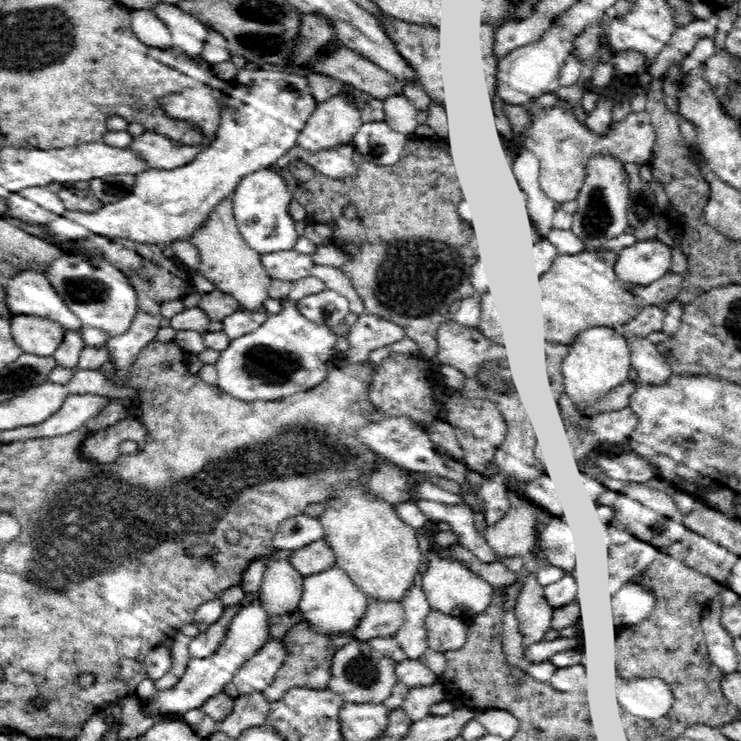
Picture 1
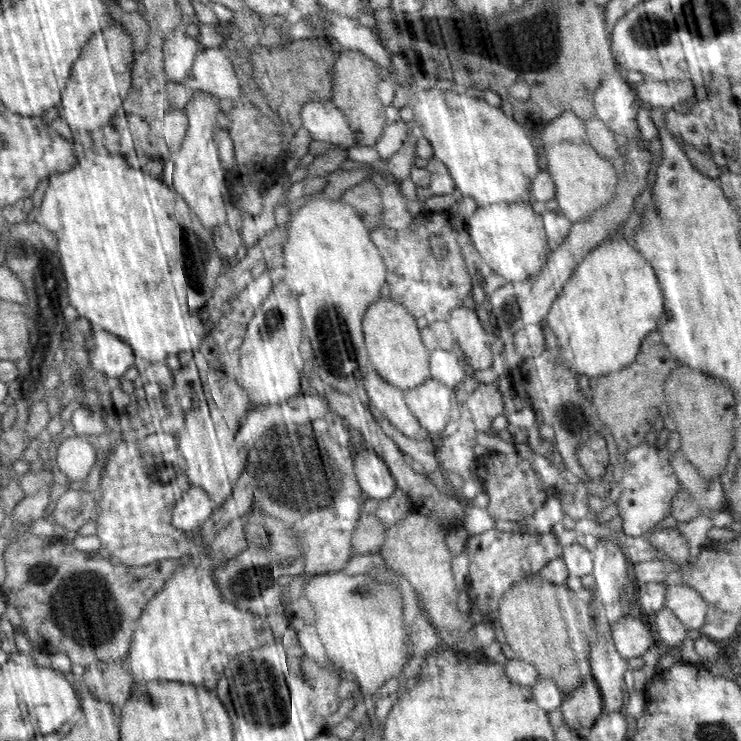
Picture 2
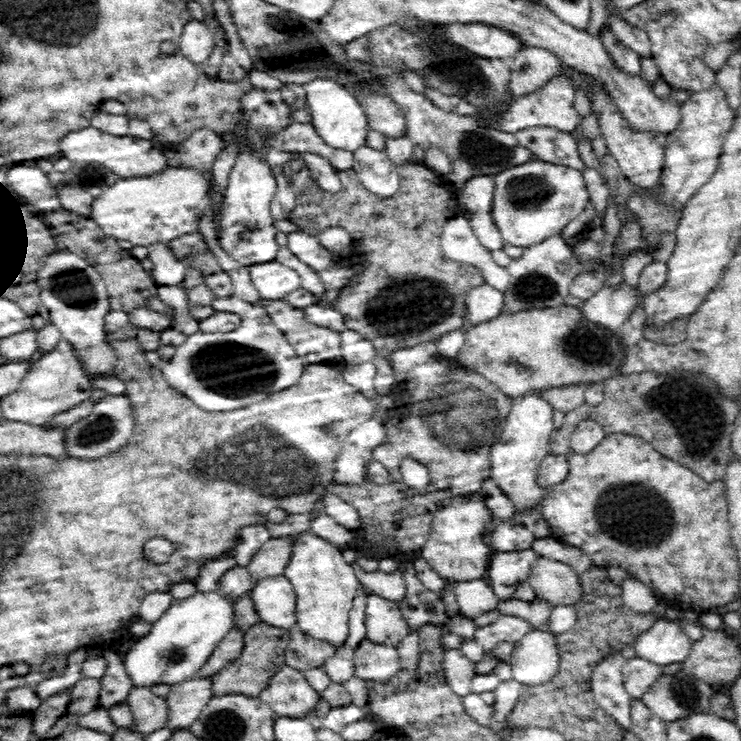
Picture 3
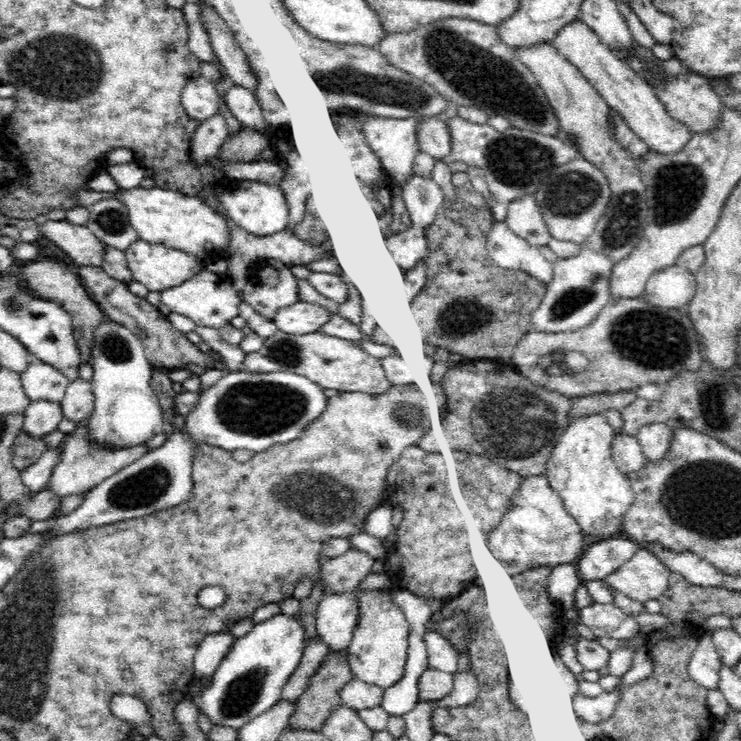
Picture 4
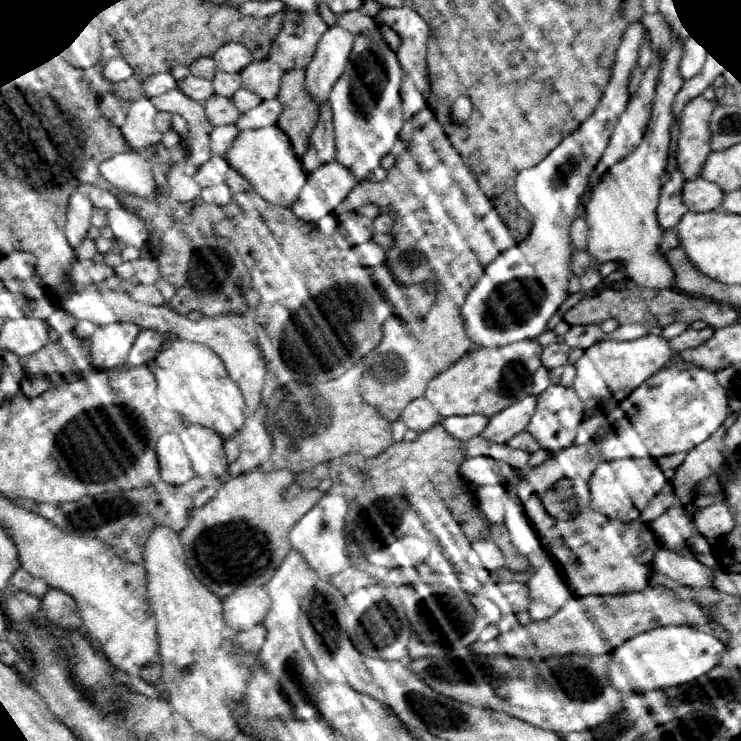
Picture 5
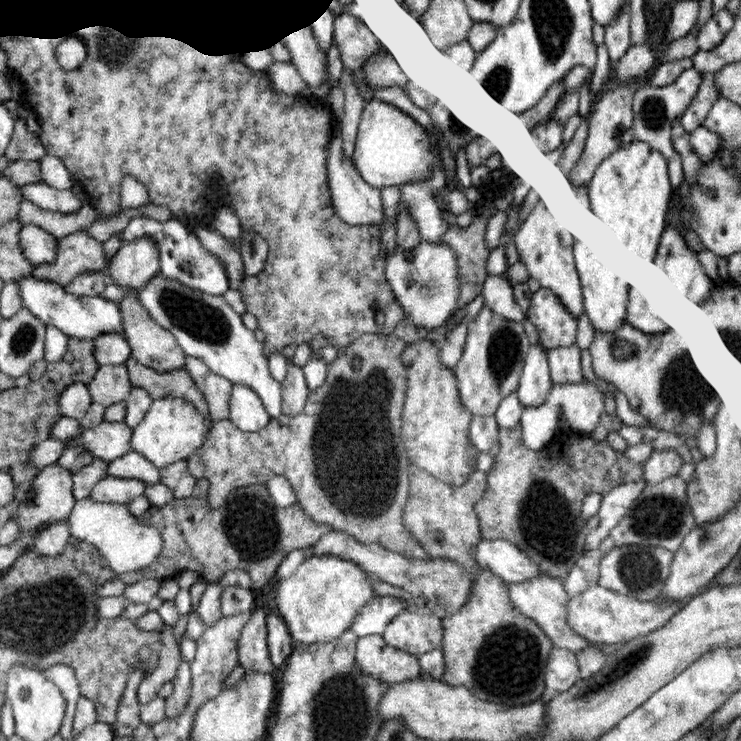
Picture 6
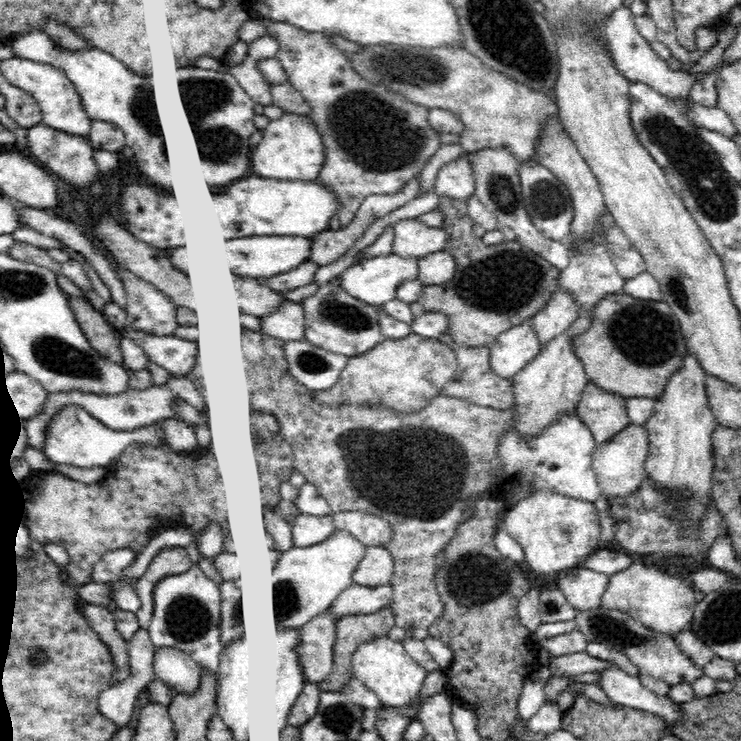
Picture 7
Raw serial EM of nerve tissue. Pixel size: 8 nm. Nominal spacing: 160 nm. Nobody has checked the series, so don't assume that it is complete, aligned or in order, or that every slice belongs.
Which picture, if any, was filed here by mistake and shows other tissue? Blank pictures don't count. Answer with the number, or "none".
2

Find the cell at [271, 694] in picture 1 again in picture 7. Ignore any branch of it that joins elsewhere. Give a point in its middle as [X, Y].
[352, 631]

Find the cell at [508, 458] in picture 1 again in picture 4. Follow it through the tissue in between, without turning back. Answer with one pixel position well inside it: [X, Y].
[493, 412]

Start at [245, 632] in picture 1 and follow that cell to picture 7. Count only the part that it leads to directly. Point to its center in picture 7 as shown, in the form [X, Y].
[306, 582]

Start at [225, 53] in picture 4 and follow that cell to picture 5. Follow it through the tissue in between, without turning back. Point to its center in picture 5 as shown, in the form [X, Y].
[682, 571]

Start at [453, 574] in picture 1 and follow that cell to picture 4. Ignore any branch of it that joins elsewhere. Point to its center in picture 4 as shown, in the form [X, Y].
[441, 655]

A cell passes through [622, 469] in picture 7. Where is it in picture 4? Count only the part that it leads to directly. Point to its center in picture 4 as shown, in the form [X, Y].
[655, 438]

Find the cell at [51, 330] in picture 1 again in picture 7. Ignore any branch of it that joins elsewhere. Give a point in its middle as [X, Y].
[24, 397]

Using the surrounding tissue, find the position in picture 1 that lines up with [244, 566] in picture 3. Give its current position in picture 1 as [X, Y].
[298, 558]

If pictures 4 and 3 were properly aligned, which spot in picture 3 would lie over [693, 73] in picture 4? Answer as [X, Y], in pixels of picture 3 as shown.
[668, 88]

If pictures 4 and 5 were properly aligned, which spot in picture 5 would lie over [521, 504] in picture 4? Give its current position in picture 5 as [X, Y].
[252, 347]

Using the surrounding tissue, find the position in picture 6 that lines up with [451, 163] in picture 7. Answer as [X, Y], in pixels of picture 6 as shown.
[663, 472]

